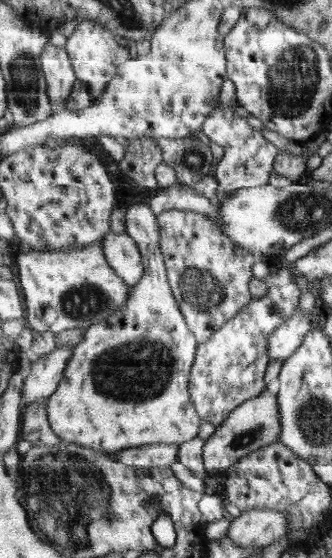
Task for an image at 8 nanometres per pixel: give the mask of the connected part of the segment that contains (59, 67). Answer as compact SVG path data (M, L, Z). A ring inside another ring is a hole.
M48 42L42 52L41 61L48 82L48 96L51 103L55 109L64 107L66 98L72 94L77 79L68 50Z

